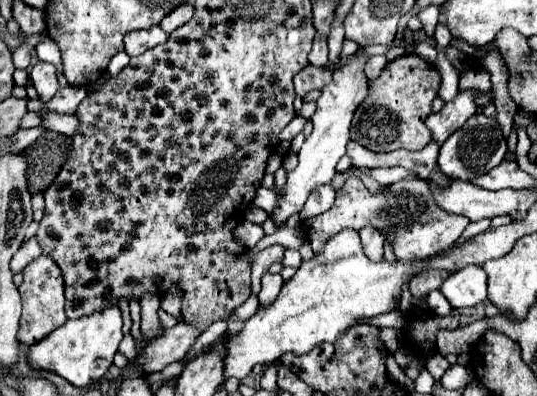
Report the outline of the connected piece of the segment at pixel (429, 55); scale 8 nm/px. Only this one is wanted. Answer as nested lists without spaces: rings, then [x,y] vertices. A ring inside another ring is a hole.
[[[420,40],[415,41],[415,53],[420,57],[423,57],[431,65],[434,64],[437,58],[437,51],[435,47],[429,45],[428,43]]]

